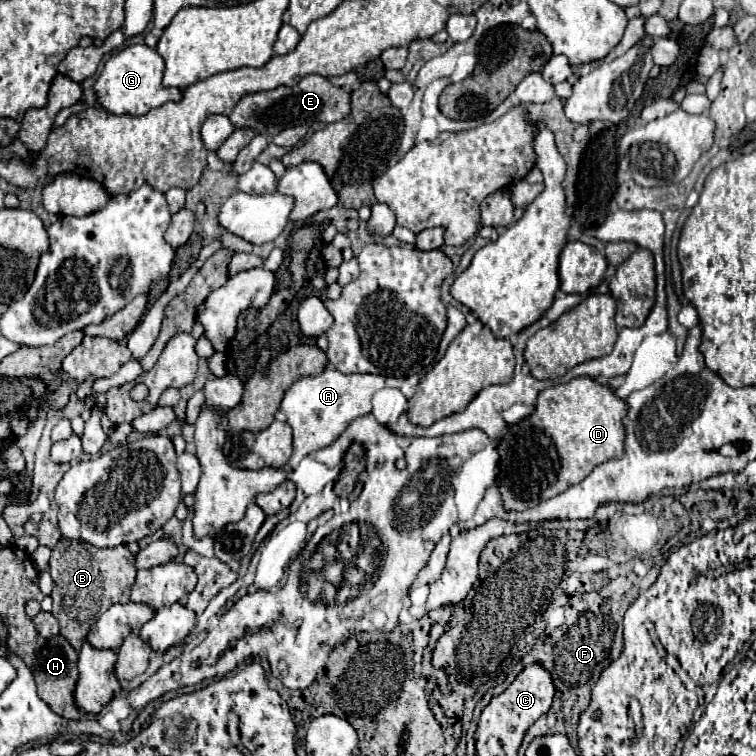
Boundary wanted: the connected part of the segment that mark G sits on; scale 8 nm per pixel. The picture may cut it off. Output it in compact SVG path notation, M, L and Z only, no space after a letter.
M134 44L124 48L122 52L114 54L106 66L100 78L96 80L96 94L102 104L112 114L132 114L142 116L150 112L152 108L158 108L166 102L180 100L182 90L180 88L164 88L162 86L162 74L164 74L164 58L146 44Z

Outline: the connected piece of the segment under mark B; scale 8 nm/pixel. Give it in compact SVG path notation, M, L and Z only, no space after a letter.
M60 540L52 548L50 574L54 580L52 616L60 624L60 634L80 650L90 626L100 618L100 614L116 602L128 602L136 568L134 556L126 546L94 548L82 540Z

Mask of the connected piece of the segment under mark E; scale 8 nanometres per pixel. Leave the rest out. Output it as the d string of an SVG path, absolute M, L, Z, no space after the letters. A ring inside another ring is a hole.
M314 74L314 76L302 78L296 86L278 86L274 90L246 94L232 110L230 120L236 128L252 128L258 134L264 132L274 136L280 130L296 124L304 124L304 126L310 126L314 122L330 124L346 118L348 114L350 114L350 92L334 86L324 76Z

